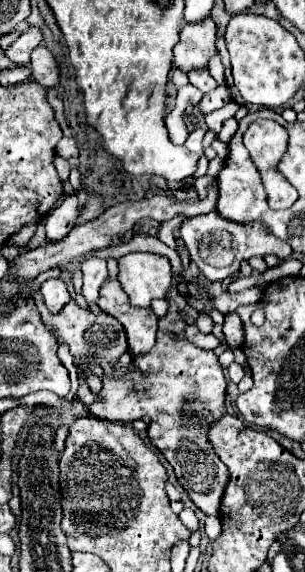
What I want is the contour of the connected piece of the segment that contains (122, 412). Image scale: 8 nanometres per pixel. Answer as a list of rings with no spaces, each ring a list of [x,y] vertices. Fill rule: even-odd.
[[[170,302],[166,318],[158,320],[154,350],[134,358],[128,366],[128,376],[122,376],[122,366],[118,362],[112,364],[114,376],[102,378],[102,390],[98,392],[100,400],[88,406],[88,410],[94,416],[122,422],[149,416],[148,438],[170,462],[180,486],[206,516],[218,516],[220,500],[228,484],[228,470],[206,438],[208,420],[200,420],[194,414],[214,414],[214,420],[226,414],[226,378],[214,352],[200,350],[182,336],[184,326],[178,306]],[[172,332],[178,334],[178,340],[170,338]]]

